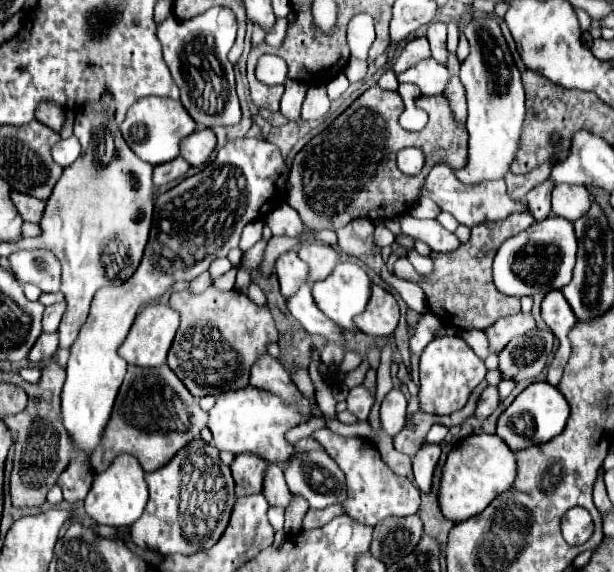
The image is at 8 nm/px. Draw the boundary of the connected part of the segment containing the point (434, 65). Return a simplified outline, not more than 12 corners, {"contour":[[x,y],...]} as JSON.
{"contour":[[430,60],[398,74],[414,82],[422,95],[443,93],[450,80],[444,64]]}

